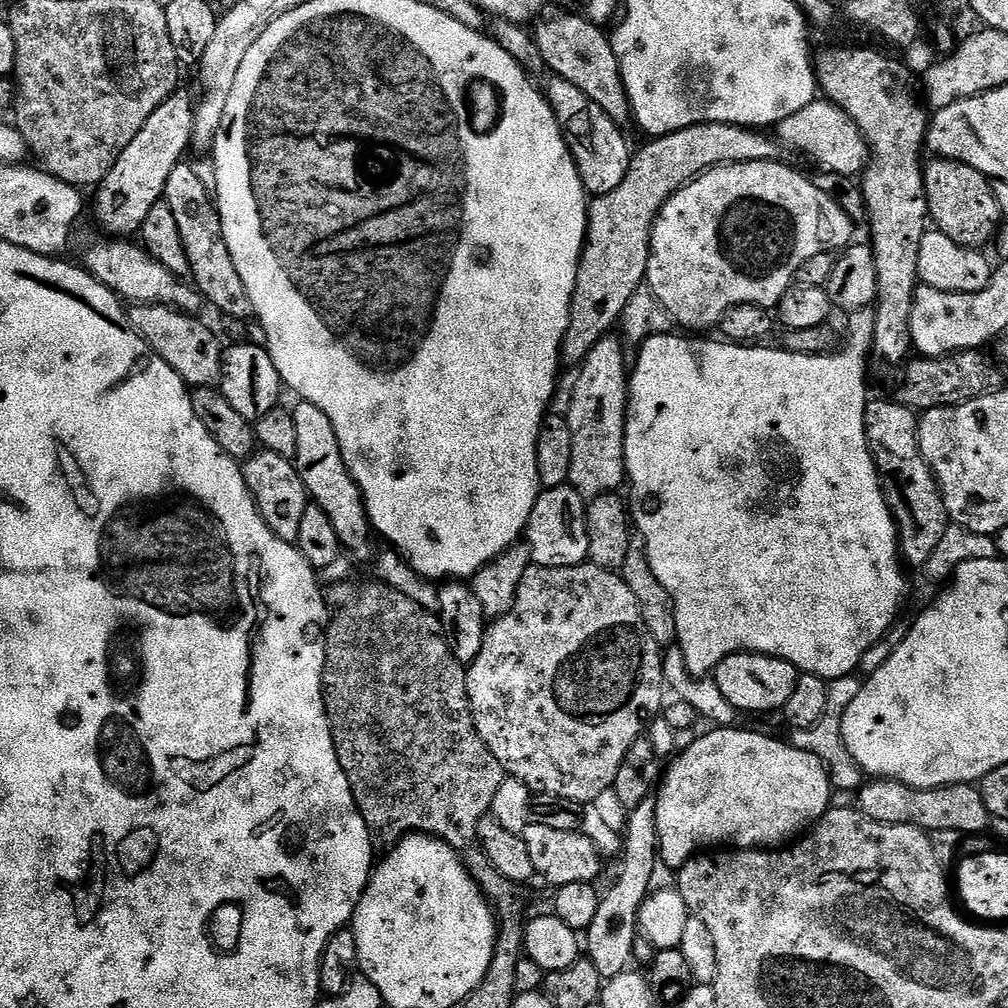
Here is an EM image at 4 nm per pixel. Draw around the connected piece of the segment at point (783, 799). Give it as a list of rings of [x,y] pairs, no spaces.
[[[720,726],[715,730],[708,730],[712,732],[698,737],[684,753],[681,751],[671,761],[673,764],[669,768],[667,765],[666,771],[663,773],[662,783],[659,785],[658,795],[655,797],[656,825],[658,826],[658,842],[660,843],[659,861],[673,870],[679,870],[693,856],[703,853],[705,850],[719,849],[721,846],[727,846],[732,850],[772,850],[777,846],[787,845],[793,838],[799,837],[805,830],[811,829],[816,821],[823,818],[829,810],[834,789],[828,777],[827,766],[817,756],[801,748],[795,748],[790,742],[784,741],[783,744],[782,741],[775,740],[772,736],[763,736],[760,732],[747,732],[746,729],[740,727]]]

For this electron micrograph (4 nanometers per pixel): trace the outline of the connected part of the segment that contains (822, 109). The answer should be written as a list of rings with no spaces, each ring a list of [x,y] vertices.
[[[823,98],[812,100],[810,106],[802,106],[802,110],[798,110],[798,114],[790,114],[790,118],[782,118],[782,122],[775,125],[774,136],[785,149],[793,148],[809,156],[825,172],[856,178],[863,173],[870,159],[868,143],[856,123],[836,104]]]

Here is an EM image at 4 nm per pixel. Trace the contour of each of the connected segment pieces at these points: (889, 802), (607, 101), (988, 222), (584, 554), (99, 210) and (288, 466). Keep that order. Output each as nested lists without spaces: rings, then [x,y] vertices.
[[[869,779],[860,787],[858,811],[874,822],[909,824],[931,834],[938,830],[958,830],[963,834],[984,834],[993,821],[982,802],[976,784],[947,784],[941,788],[911,788],[897,780]]]
[[[560,15],[564,16],[541,19],[534,28],[538,50],[542,50],[547,71],[552,76],[562,77],[566,82],[574,82],[582,94],[588,95],[593,102],[598,102],[598,106],[602,106],[602,110],[606,110],[611,120],[621,126],[627,125],[626,122],[632,120],[632,107],[609,33],[601,25],[591,24],[585,16]]]
[[[932,158],[929,161],[923,169],[931,223],[946,238],[954,238],[954,242],[967,248],[983,249],[983,244],[995,237],[1002,223],[993,181],[961,160]]]
[[[565,486],[541,491],[528,519],[526,543],[532,551],[533,564],[538,566],[578,566],[588,560],[588,509],[576,488]]]
[[[177,90],[162,102],[162,106],[158,106],[158,110],[154,110],[154,114],[150,114],[150,118],[146,118],[146,126],[142,126],[142,130],[134,134],[134,142],[122,150],[118,162],[114,162],[94,192],[96,220],[108,231],[109,237],[135,237],[142,222],[146,222],[146,214],[163,201],[170,170],[185,159],[184,151],[189,151],[195,113],[193,97],[188,97],[184,90]]]
[[[257,450],[243,461],[244,481],[270,530],[286,542],[296,544],[301,529],[302,516],[310,505],[310,497],[293,461],[282,454]]]

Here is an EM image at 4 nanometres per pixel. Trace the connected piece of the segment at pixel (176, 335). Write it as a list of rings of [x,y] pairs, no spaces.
[[[138,304],[128,312],[132,329],[192,388],[210,388],[220,383],[224,348],[220,340],[195,315],[165,304]]]

